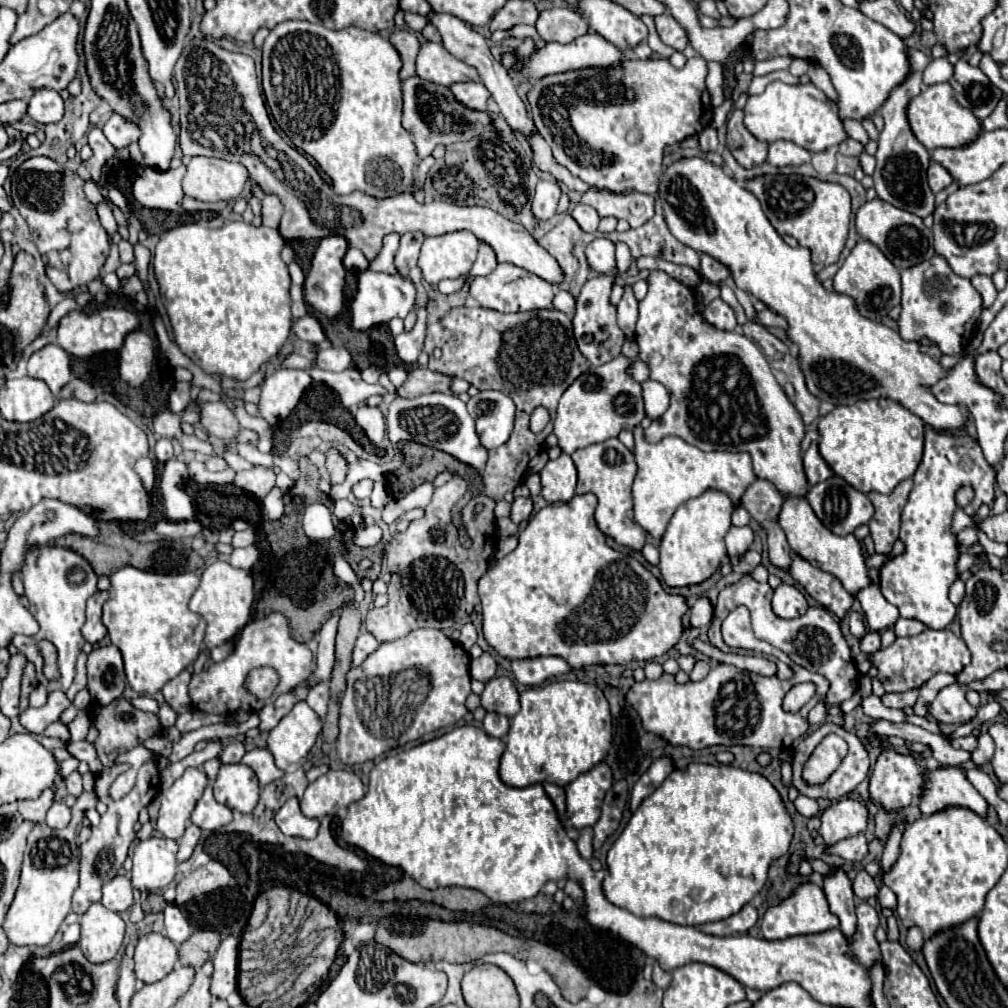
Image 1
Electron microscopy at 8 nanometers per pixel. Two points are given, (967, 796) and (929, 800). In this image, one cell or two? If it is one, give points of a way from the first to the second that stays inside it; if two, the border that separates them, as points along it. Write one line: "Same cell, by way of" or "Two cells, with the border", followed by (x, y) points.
Same cell, by way of (968, 799)

